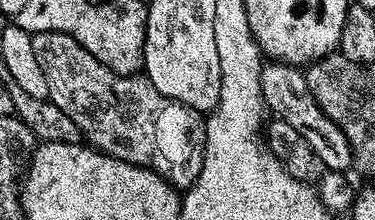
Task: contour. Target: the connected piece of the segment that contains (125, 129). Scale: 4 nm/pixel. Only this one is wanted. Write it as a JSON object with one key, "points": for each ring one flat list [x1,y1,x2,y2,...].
{"points":[[38,32,32,41,38,66,46,74,47,99,72,119,91,147,139,168,151,168,177,190,195,184,204,165,205,117,201,113,166,98,143,74,119,76,70,34]]}

